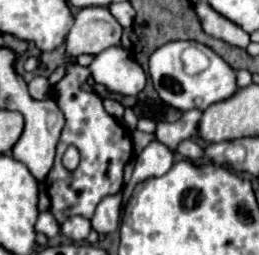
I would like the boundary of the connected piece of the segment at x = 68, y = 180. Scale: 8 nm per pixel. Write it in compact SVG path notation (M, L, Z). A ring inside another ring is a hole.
M69 64L67 76L55 86L55 90L59 94L57 104L63 110L67 122L61 132L55 164L45 180L45 186L47 186L49 200L51 200L51 212L59 224L63 224L69 216L77 216L77 214L91 218L97 204L105 196L117 194L123 186L123 168L131 160L131 154L133 154L133 142L131 142L129 130L105 112L103 100L97 94L81 90L81 84L89 76L91 76L91 72L87 66ZM69 144L77 146L81 152L81 162L73 172L69 172L61 164L61 156Z

